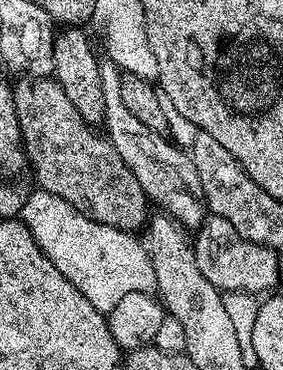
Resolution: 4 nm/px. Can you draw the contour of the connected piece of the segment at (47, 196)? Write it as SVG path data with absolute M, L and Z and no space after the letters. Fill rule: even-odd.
M42 187L33 188L22 207L20 217L30 235L34 235L34 243L38 243L46 259L50 259L50 263L54 263L54 267L58 267L58 271L62 271L62 275L66 275L66 279L70 279L70 283L74 283L74 287L78 287L78 291L82 291L82 295L90 299L90 303L99 313L107 315L116 306L120 297L127 293L156 293L154 267L150 263L147 248L139 236L91 221L85 213L79 213L76 206L66 203L66 199L58 199L58 195Z

